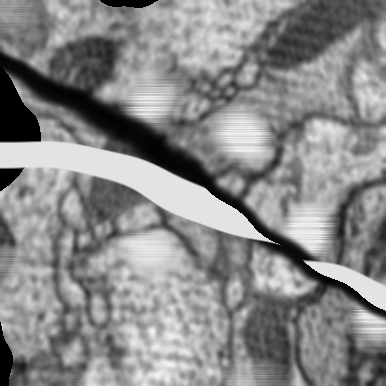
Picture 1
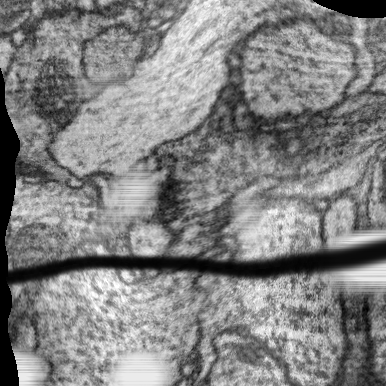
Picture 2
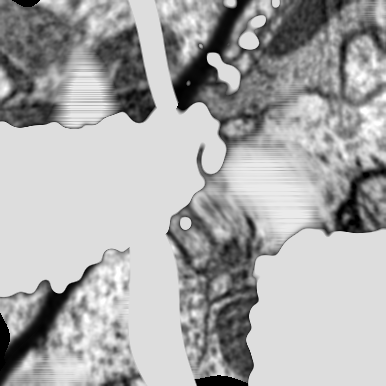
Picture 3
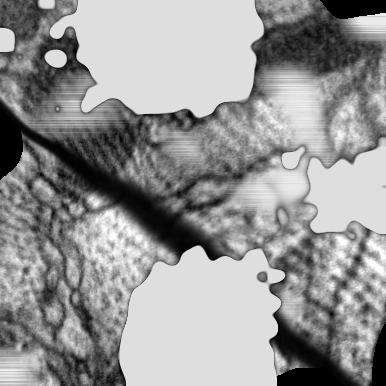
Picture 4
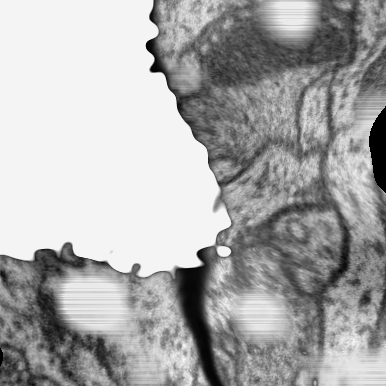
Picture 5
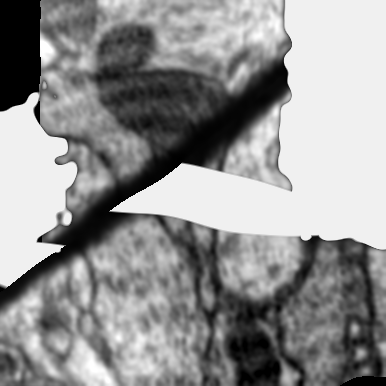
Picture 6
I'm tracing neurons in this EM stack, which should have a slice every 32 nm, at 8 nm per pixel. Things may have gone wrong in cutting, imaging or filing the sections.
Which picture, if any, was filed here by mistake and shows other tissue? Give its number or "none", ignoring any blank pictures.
2

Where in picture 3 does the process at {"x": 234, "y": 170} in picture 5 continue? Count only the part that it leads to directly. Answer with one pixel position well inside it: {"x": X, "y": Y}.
{"x": 241, "y": 127}

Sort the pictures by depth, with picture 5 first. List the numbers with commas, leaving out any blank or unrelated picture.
5, 6, 4, 1, 3

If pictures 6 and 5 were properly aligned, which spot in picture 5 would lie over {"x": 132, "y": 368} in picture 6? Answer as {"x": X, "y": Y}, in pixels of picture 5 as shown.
{"x": 123, "y": 366}

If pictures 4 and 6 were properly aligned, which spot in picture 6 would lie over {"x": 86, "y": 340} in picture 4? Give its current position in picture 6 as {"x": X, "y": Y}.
{"x": 103, "y": 375}

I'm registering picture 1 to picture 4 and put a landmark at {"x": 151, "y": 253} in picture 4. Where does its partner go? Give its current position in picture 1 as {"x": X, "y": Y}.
{"x": 199, "y": 290}

